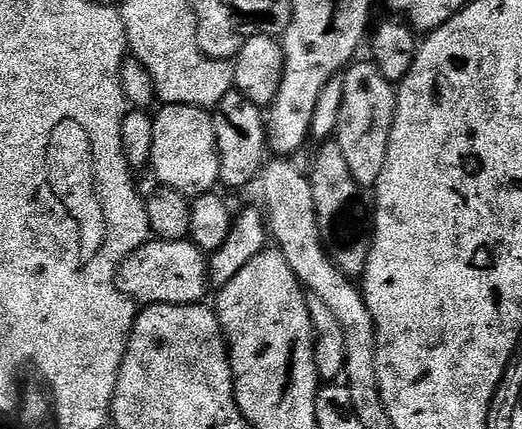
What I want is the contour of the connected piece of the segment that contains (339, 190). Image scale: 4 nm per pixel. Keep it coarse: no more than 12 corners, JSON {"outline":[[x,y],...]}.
{"outline":[[337,139],[308,168],[328,258],[361,277],[372,208]]}

